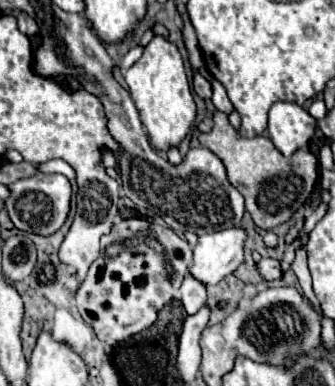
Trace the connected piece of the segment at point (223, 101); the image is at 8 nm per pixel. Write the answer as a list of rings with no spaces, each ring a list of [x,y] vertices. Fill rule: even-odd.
[[[202,68],[200,72],[202,72],[202,76],[204,76],[204,78],[212,80],[212,90],[214,90],[214,94],[212,94],[212,104],[216,106],[216,110],[220,110],[220,112],[224,112],[224,114],[234,112],[234,106],[232,106],[230,98],[226,96],[226,90],[222,88],[222,84],[220,84],[216,78],[212,78],[212,76],[206,72],[206,68]]]

